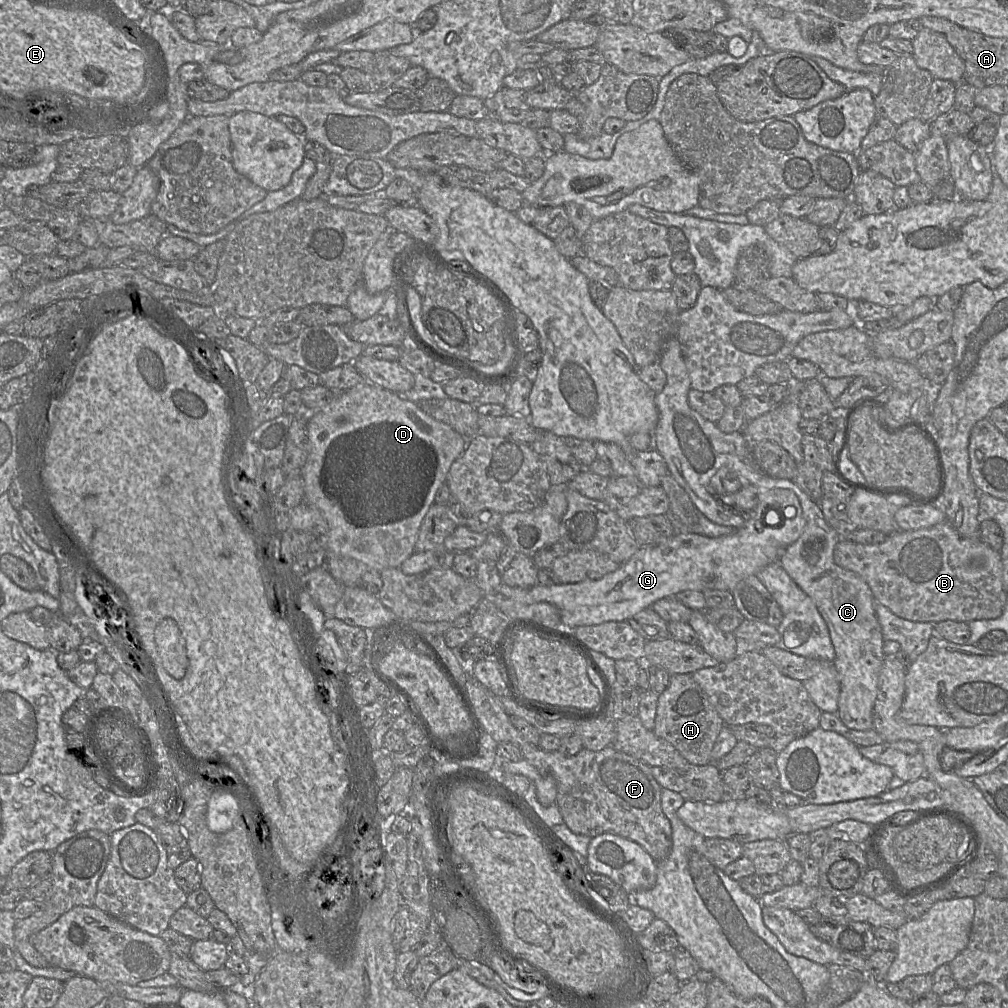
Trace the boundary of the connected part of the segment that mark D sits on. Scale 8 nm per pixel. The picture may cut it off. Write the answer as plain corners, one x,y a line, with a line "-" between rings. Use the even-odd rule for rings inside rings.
363,381
362,383
343,391
328,405
307,414
308,457
301,468
304,480
304,502
318,509
328,524
325,536
327,551
335,555
350,557
363,562
368,568
382,571
385,568
399,568
400,565
415,552
415,544
421,523
431,505
435,502
435,494
446,482
452,463
465,451
467,440
450,425
436,420
420,409
401,394

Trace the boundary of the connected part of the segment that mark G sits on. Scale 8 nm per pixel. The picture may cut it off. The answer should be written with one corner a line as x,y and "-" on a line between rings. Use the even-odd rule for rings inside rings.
757,486
743,489
754,494
755,508
749,514
742,514
745,516
743,525
731,535
709,538
696,533
675,533
659,544
639,547
619,568
600,579
551,586
536,584
530,588
511,587
501,583
498,595
523,604
553,604
559,611
562,627
572,630
578,626
628,621
656,601
675,597
686,590
731,592
741,580
757,575
766,566
777,563
787,547
801,536
806,525
799,499
792,491
769,490
-
788,506
796,509
796,515
792,519
782,519
779,524
779,515

